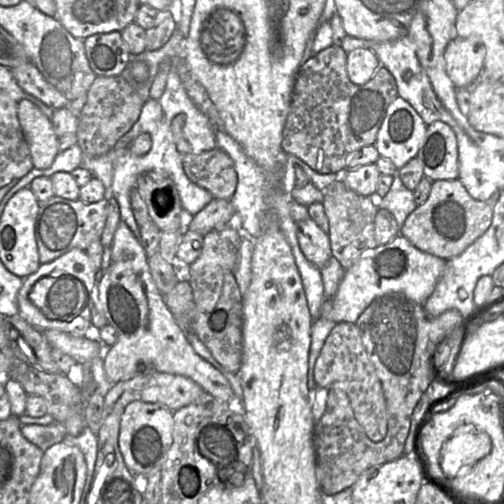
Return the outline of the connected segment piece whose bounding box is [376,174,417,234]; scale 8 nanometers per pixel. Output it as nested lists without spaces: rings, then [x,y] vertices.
[[[398,174],[394,175],[393,183],[382,198],[377,198],[379,208],[388,210],[395,218],[401,234],[401,228],[406,218],[417,207],[413,191],[407,189]]]

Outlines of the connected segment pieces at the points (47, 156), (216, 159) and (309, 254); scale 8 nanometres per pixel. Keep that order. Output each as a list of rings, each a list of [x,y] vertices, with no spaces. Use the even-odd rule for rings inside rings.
[[[31,101],[18,103],[18,119],[36,169],[48,169],[59,154],[59,137],[52,121]]]
[[[219,147],[183,157],[186,176],[214,198],[231,200],[237,187],[237,173],[231,157]]]
[[[312,219],[296,222],[297,238],[304,256],[321,269],[332,257],[329,235]]]

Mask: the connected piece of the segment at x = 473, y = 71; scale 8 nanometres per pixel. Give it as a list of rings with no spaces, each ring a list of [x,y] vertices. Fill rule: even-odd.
[[[472,35],[466,38],[453,37],[445,53],[445,69],[456,89],[471,88],[484,69],[486,48],[481,38]]]

